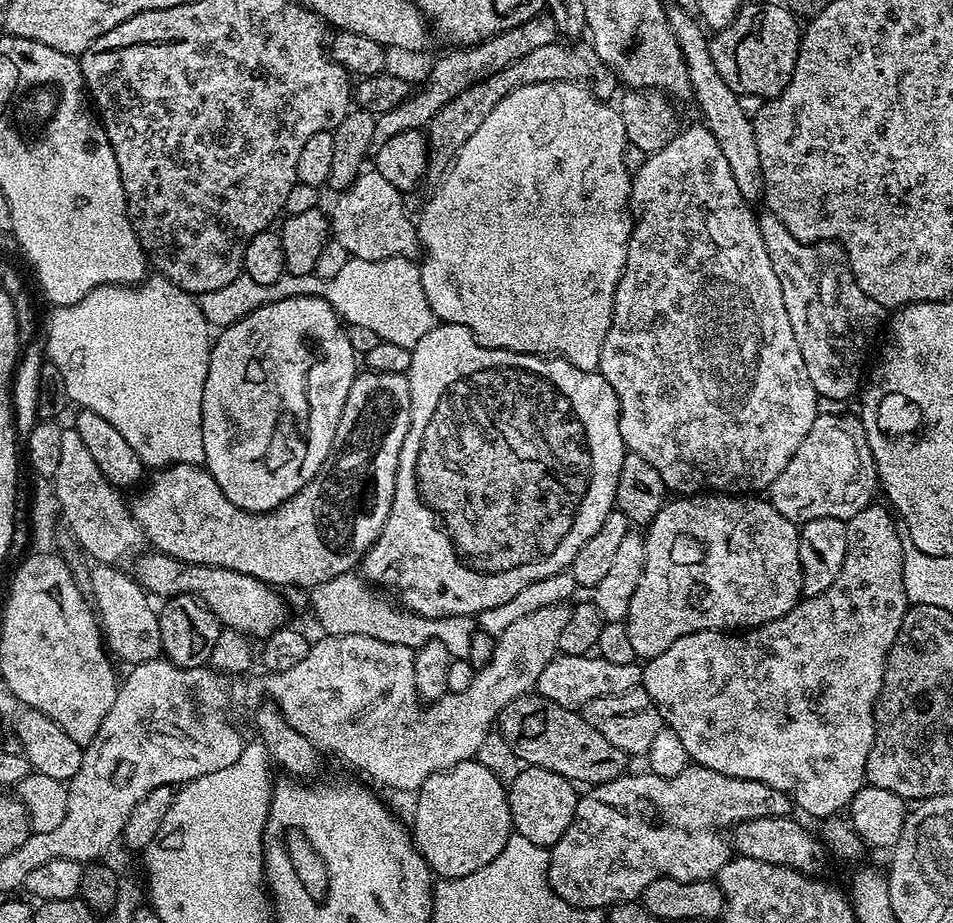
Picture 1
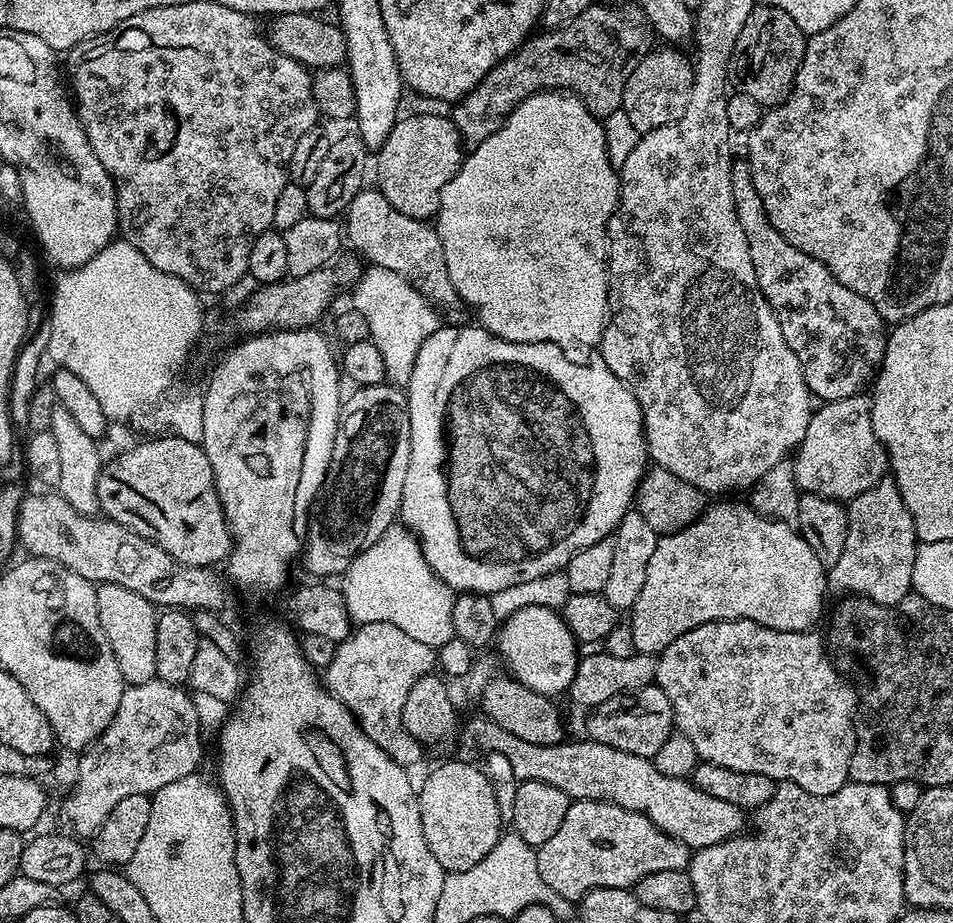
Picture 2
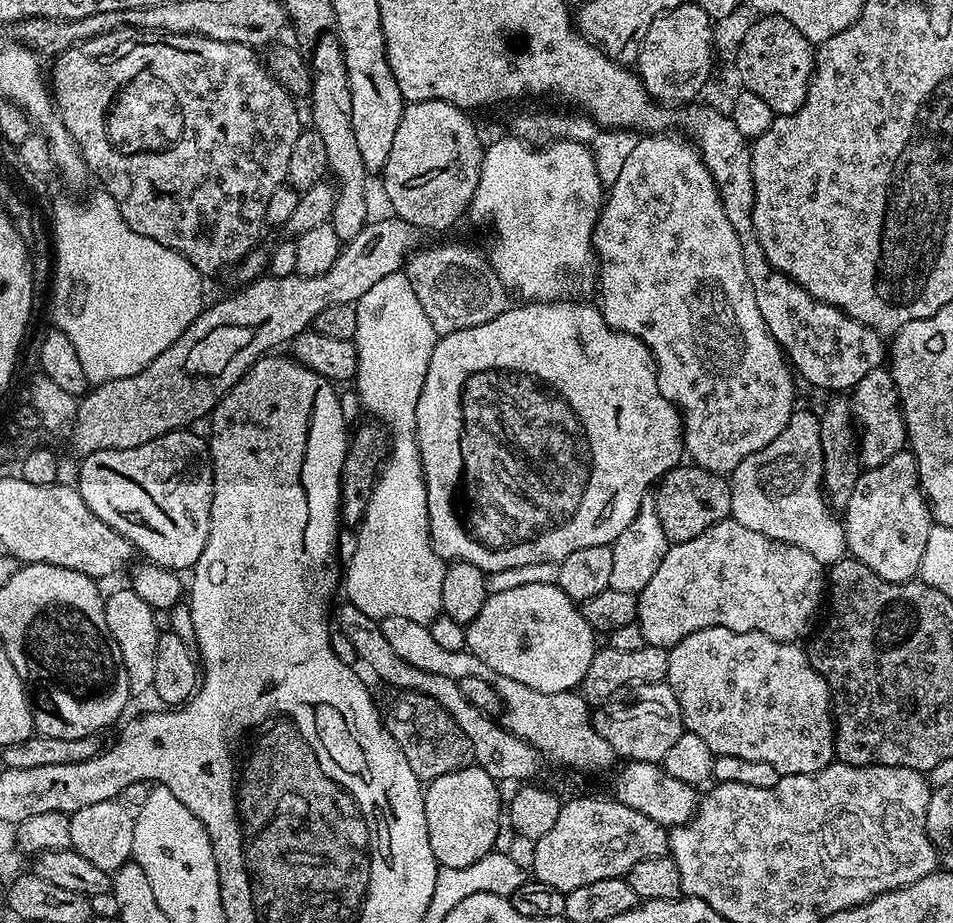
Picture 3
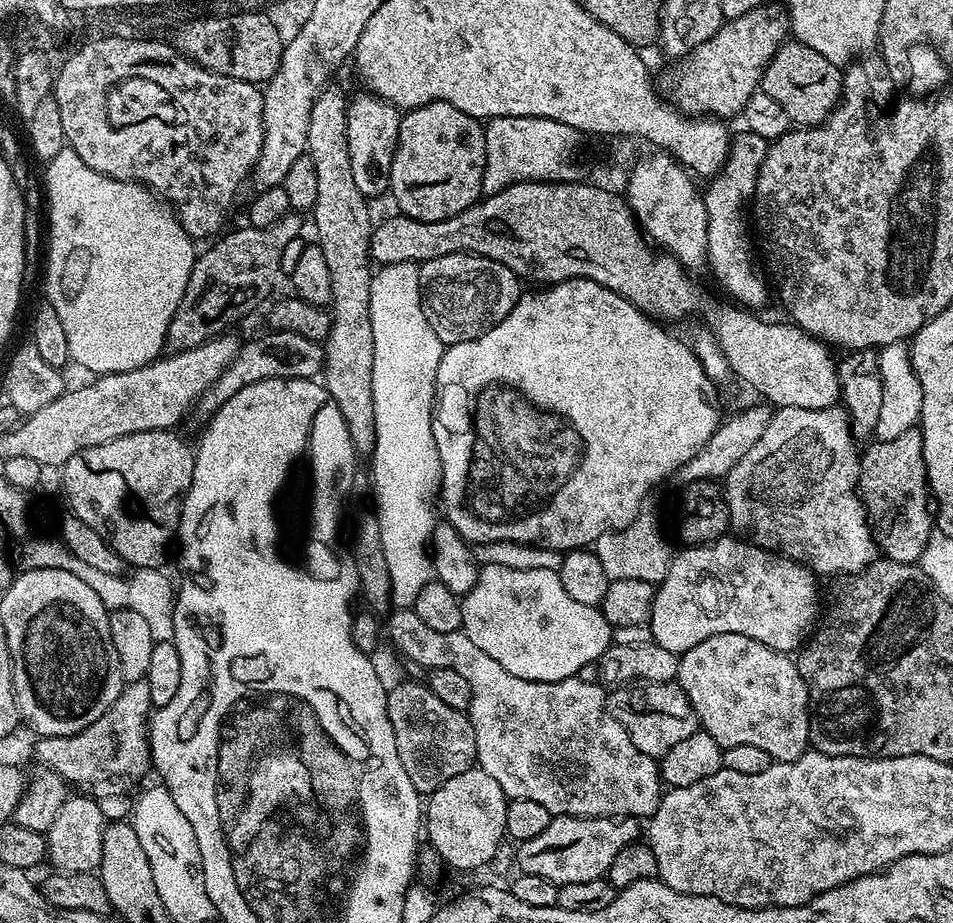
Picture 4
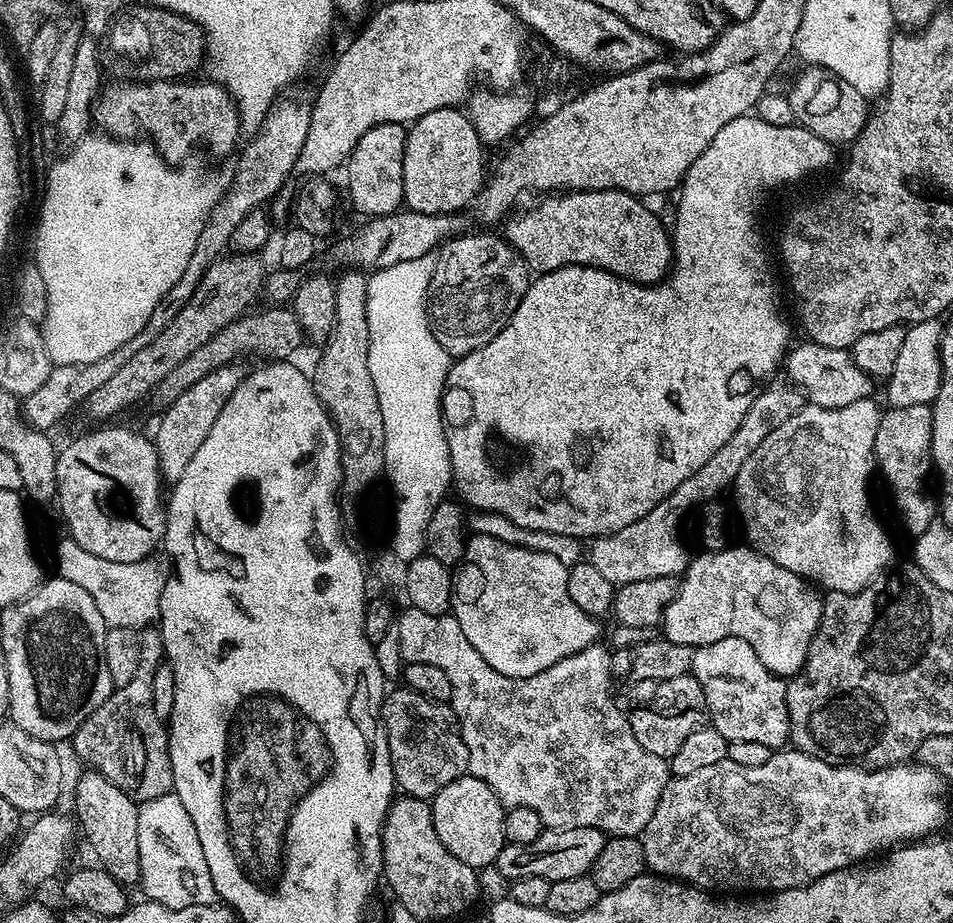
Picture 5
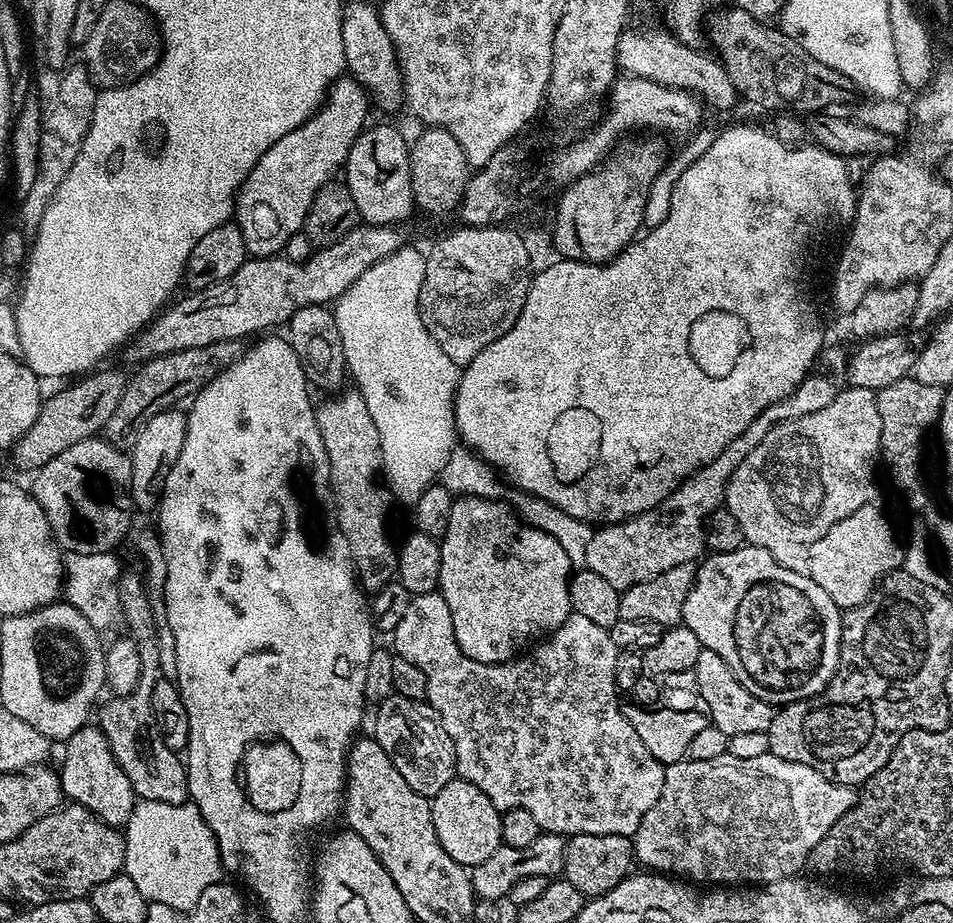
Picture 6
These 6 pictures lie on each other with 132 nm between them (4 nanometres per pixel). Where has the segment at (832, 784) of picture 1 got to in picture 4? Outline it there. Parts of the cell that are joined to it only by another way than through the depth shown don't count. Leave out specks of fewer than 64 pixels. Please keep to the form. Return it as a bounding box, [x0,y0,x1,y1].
[675,426,934,764]

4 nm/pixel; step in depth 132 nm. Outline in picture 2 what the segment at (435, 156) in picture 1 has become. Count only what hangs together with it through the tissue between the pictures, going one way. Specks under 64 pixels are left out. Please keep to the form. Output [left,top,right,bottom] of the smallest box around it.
[450,2,650,146]

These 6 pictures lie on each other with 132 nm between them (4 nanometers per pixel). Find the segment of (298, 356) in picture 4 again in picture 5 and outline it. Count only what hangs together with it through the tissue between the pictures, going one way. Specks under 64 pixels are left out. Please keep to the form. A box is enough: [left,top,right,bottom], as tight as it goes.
[154,362,246,485]

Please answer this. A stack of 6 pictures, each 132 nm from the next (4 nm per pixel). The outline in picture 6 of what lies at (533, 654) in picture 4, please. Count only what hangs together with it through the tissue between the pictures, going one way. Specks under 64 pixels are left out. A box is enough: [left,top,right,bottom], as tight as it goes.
[438,496,574,663]

